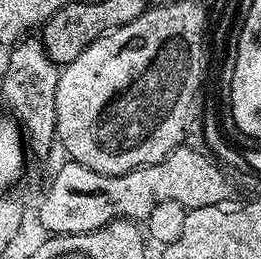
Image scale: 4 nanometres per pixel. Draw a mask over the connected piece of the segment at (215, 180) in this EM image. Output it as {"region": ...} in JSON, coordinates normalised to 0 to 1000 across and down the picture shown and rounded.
{"region":[[[701,552],[670,568],[613,629],[582,629],[552,645],[521,645],[487,668],[464,668],[441,683],[383,676],[307,629],[253,614],[241,637],[207,668],[176,749],[161,761],[161,795],[146,807],[146,853],[192,907],[226,900],[272,900],[307,907],[337,892],[368,892],[414,861],[479,846],[517,861],[556,857],[559,838],[598,799],[598,784],[690,784],[713,811],[751,799],[812,799],[816,792],[858,792],[885,772],[881,699],[835,656],[820,622],[801,622],[759,575],[724,575],[724,556]]]}

